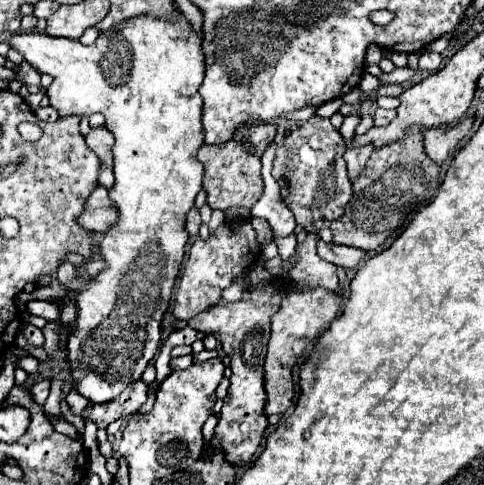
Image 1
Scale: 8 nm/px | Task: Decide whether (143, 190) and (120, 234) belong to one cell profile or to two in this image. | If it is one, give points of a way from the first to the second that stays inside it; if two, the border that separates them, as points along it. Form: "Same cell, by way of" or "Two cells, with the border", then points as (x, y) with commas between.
Same cell, by way of (134, 202)

